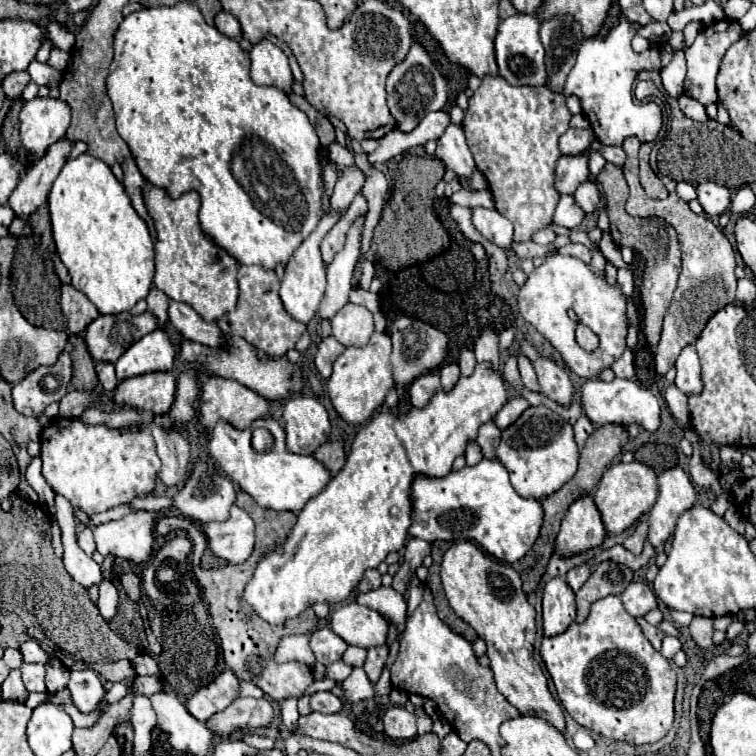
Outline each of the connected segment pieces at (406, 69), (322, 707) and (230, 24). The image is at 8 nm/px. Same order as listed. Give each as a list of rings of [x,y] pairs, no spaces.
[[[414,43],[408,51],[408,55],[392,67],[392,71],[386,77],[386,103],[396,119],[396,125],[402,133],[410,133],[416,129],[420,119],[430,111],[440,111],[448,99],[448,85],[442,73],[436,69],[428,53],[420,43]]]
[[[320,691],[310,695],[310,709],[318,713],[338,713],[342,711],[342,699],[332,695],[330,691]]]
[[[220,11],[216,15],[216,29],[222,33],[222,35],[228,35],[230,39],[234,41],[240,41],[242,39],[242,31],[240,31],[240,23],[236,21],[234,15],[226,13],[226,11]]]

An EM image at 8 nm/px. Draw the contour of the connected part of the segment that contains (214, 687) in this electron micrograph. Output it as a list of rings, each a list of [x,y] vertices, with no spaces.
[[[226,669],[212,683],[198,687],[186,699],[186,711],[196,719],[206,721],[210,715],[226,709],[238,697],[238,683],[238,677]]]

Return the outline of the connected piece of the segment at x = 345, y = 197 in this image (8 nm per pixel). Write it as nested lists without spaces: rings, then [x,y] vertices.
[[[356,165],[344,167],[340,171],[340,175],[338,175],[338,183],[336,183],[332,199],[330,199],[332,209],[340,211],[340,215],[344,215],[348,205],[356,197],[356,193],[360,193],[362,185],[364,185],[364,173],[362,173],[362,169],[356,167]]]

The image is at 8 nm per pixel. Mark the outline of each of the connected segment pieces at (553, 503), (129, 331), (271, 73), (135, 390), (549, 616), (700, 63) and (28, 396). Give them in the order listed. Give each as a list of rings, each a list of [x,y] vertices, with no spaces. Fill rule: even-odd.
[[[604,425],[604,427],[594,429],[594,433],[588,437],[584,449],[580,451],[580,463],[578,463],[576,475],[574,475],[562,489],[558,489],[554,495],[550,495],[550,497],[546,497],[546,499],[542,501],[544,517],[554,517],[554,535],[550,535],[550,543],[552,543],[552,545],[554,545],[552,537],[558,535],[558,531],[560,531],[560,521],[562,521],[566,509],[568,509],[576,499],[580,499],[580,497],[584,497],[584,495],[590,495],[590,493],[594,491],[594,487],[598,485],[604,469],[612,463],[612,459],[614,459],[616,455],[620,455],[620,451],[622,451],[622,447],[624,447],[626,441],[628,441],[628,435],[626,435],[626,429],[624,429],[622,425]]]
[[[146,311],[138,317],[128,313],[122,315],[100,315],[94,319],[84,335],[88,353],[94,361],[116,363],[116,359],[132,347],[138,339],[158,329],[156,317]]]
[[[262,41],[250,51],[250,77],[260,87],[276,87],[282,93],[292,91],[292,71],[284,51],[272,41]]]
[[[148,373],[118,383],[112,401],[118,407],[142,409],[152,415],[164,415],[172,407],[174,391],[176,381],[172,373]]]
[[[556,577],[546,583],[542,595],[542,631],[544,637],[564,633],[576,619],[576,601],[564,579]]]
[[[722,19],[722,21],[714,23],[714,25],[706,25],[706,27],[698,33],[696,41],[694,41],[694,43],[688,47],[688,51],[684,53],[684,57],[686,57],[686,69],[688,69],[686,79],[684,79],[684,95],[688,95],[688,97],[700,101],[702,105],[716,103],[716,99],[718,99],[718,95],[716,95],[716,75],[718,75],[720,61],[722,61],[726,49],[728,49],[732,43],[736,43],[740,37],[742,37],[742,29],[740,29],[740,25],[738,25],[736,21],[732,21],[732,19]]]
[[[62,351],[52,367],[38,367],[20,383],[12,385],[12,399],[18,413],[30,417],[40,415],[50,403],[60,401],[68,393],[72,377],[72,361],[68,351]]]

